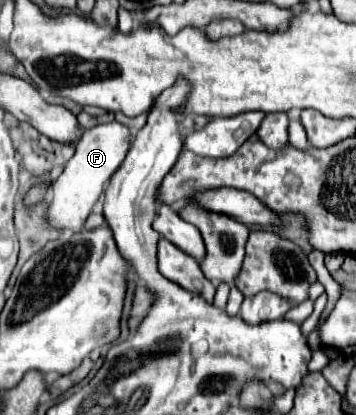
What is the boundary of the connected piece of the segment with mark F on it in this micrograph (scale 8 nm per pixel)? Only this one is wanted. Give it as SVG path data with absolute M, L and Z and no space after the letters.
M108 122L108 124L94 126L90 130L84 130L80 140L76 142L74 156L68 160L68 164L64 166L64 172L56 178L56 182L52 182L52 204L48 210L48 222L54 228L80 232L88 214L98 202L100 194L108 186L112 174L118 170L118 166L126 158L130 148L128 136L130 136L128 128L118 122Z

